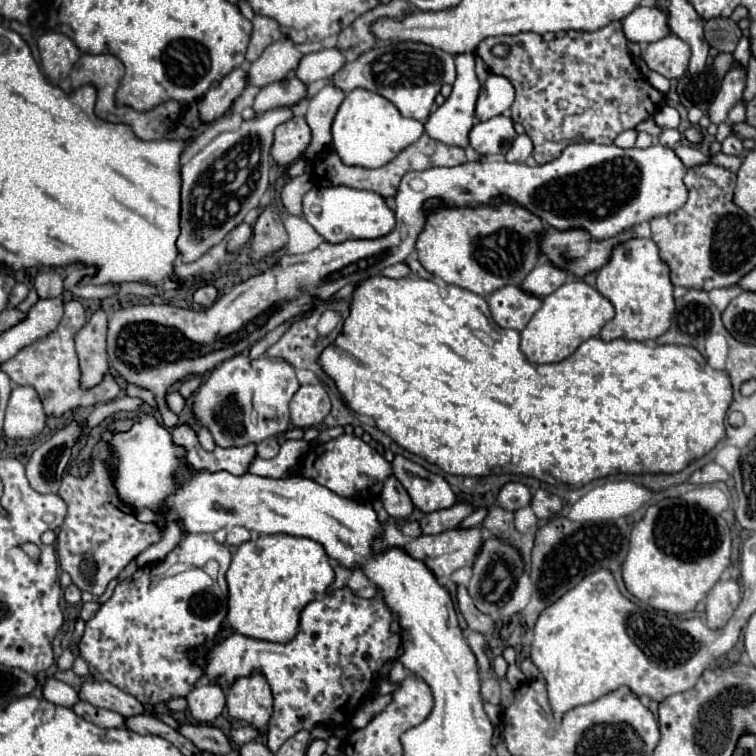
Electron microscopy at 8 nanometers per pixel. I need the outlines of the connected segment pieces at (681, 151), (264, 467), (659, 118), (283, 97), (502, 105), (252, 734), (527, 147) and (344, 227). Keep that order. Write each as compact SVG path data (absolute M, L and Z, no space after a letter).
M681 145L675 149L675 153L679 155L679 159L683 161L685 167L695 167L695 165L703 165L709 161L707 155L703 155L699 149L695 147L687 147L687 145Z
M289 439L281 445L279 453L273 459L259 459L257 457L249 467L249 473L279 479L285 473L289 473L295 465L299 465L301 457L307 453L307 447L309 445L305 439Z
M663 105L659 107L659 111L655 113L655 123L663 129L669 129L669 127L679 127L679 113L675 107L671 105Z
M291 77L281 83L277 81L277 83L265 85L255 97L253 109L259 115L259 113L279 109L279 107L291 107L305 97L307 97L307 85L301 83L297 77Z
M489 75L489 79L481 85L477 107L475 107L475 117L479 121L487 121L489 117L501 115L511 107L515 99L515 89L509 85L509 79L501 75Z
M247 725L247 727L233 729L233 731L231 731L231 741L233 741L237 747L241 747L241 745L245 745L245 743L257 739L257 737L259 737L259 731L257 731L253 725Z
M517 135L513 141L513 147L507 153L507 161L515 161L515 163L523 163L531 157L533 153L533 143L527 135Z
M313 187L303 197L303 215L329 243L341 243L347 239L377 239L395 227L395 215L381 195L353 187Z

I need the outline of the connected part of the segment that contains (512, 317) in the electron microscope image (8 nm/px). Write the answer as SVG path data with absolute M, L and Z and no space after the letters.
M507 285L503 289L497 289L489 297L493 321L503 329L521 331L539 307L541 299L523 291L519 285Z

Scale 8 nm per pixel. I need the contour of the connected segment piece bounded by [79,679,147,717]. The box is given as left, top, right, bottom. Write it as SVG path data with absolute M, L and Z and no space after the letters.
M93 679L85 681L79 691L79 697L95 707L121 713L123 717L135 717L135 715L147 713L143 703L139 703L133 695L117 689L115 685L109 685L107 681L103 683L93 681Z

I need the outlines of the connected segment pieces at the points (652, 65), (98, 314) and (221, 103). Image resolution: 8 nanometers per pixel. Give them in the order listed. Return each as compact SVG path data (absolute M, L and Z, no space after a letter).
M667 35L655 43L649 43L643 59L651 71L661 73L667 79L679 79L687 71L691 49L677 35Z
M103 309L95 311L87 321L87 325L75 335L75 347L81 365L81 385L85 389L101 383L103 375L109 371L105 337L107 337L107 315Z
M235 69L233 73L229 73L219 87L211 87L201 99L199 99L199 115L201 121L215 121L219 117L223 117L233 101L243 93L247 81L245 81L245 71L243 69Z

